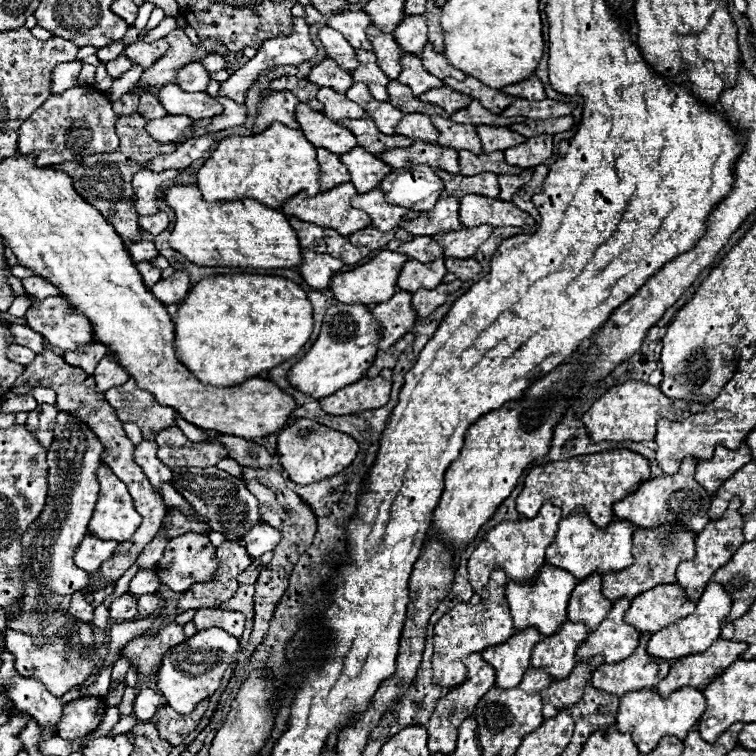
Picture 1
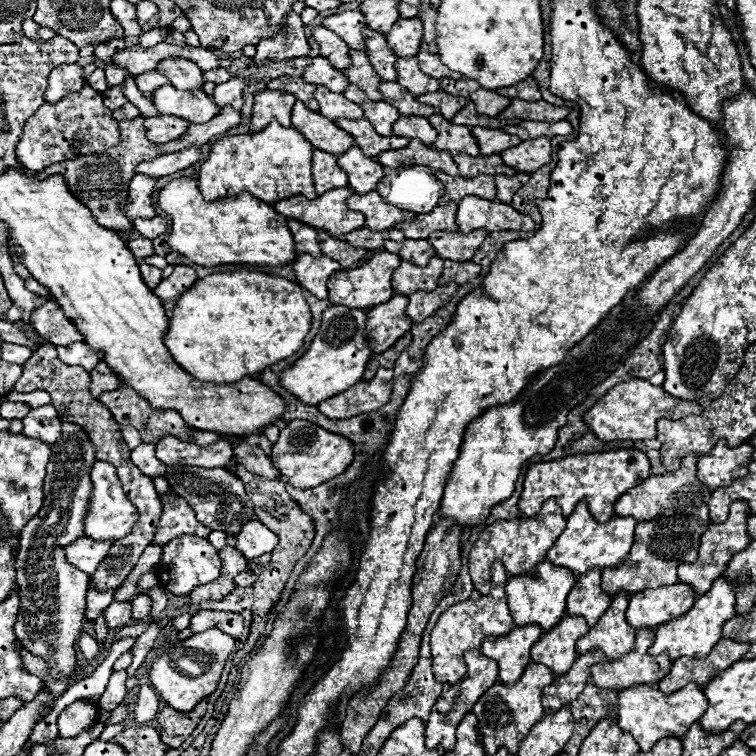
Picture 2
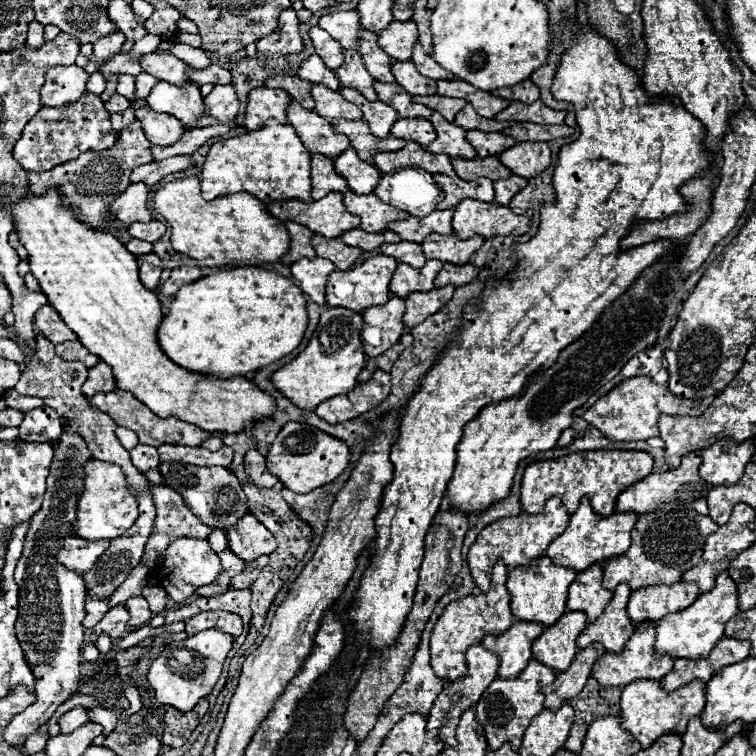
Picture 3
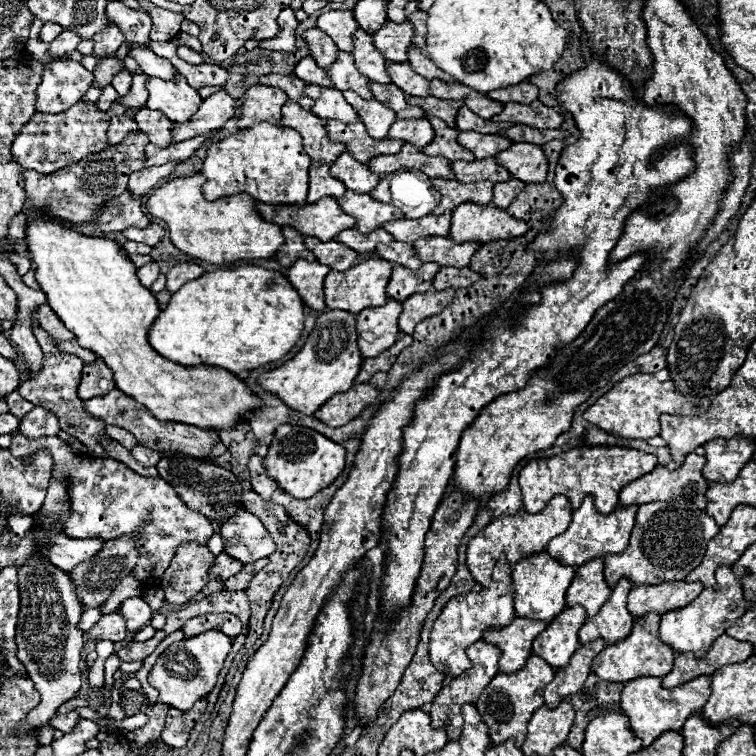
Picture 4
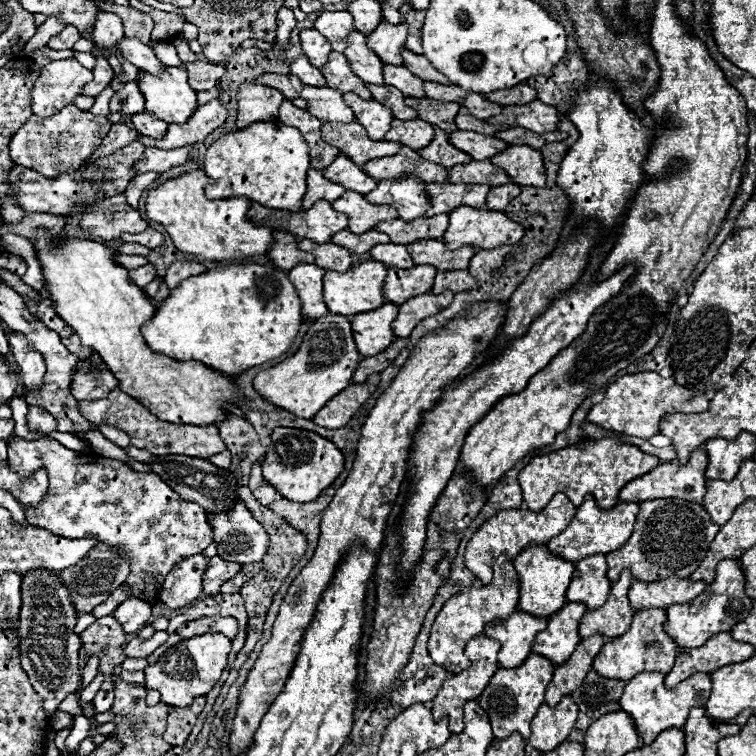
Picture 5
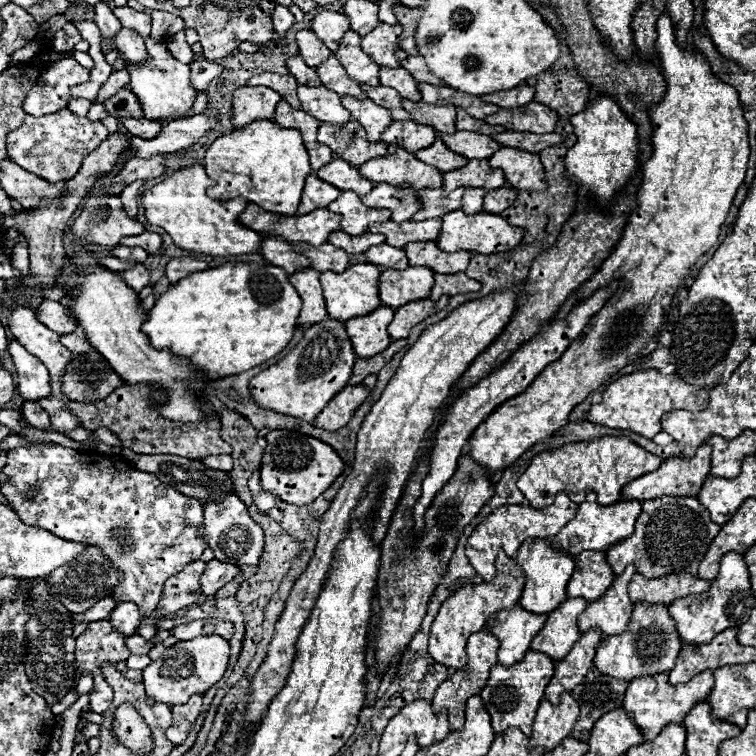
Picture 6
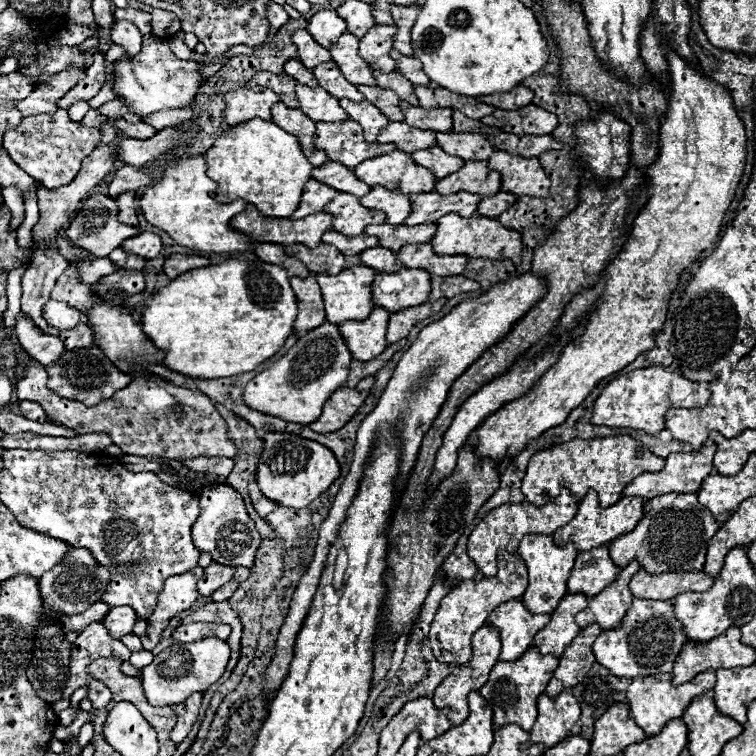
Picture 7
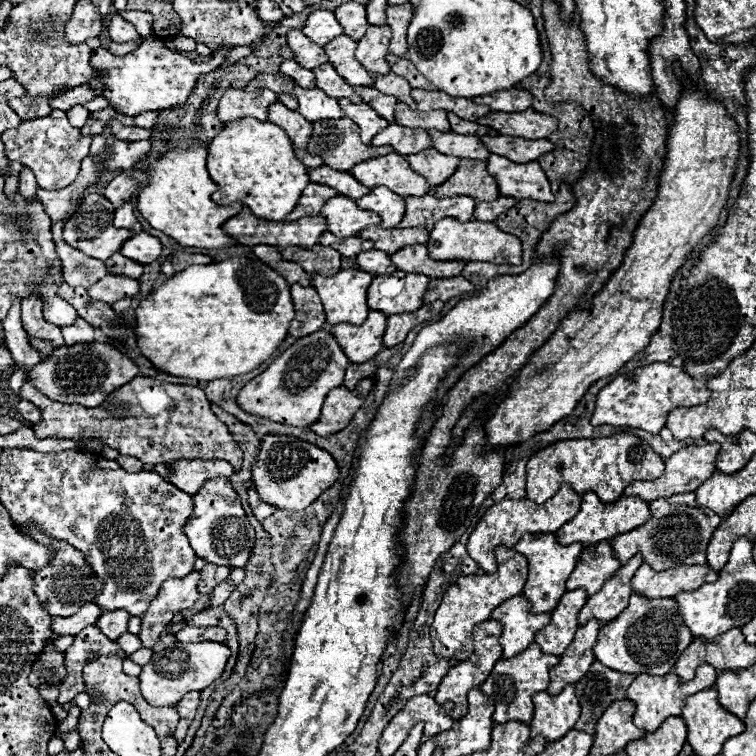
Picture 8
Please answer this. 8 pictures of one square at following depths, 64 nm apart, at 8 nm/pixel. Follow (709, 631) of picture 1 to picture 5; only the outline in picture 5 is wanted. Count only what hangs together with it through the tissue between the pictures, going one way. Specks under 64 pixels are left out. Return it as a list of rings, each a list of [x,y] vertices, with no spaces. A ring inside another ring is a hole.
[[[726,558],[716,568],[716,580],[708,584],[708,588],[700,596],[696,596],[696,600],[672,604],[672,608],[666,610],[666,632],[676,640],[678,646],[698,648],[704,646],[712,636],[730,632],[740,620],[746,620],[752,604],[754,600],[746,596],[746,578],[742,572],[742,564],[734,558]]]

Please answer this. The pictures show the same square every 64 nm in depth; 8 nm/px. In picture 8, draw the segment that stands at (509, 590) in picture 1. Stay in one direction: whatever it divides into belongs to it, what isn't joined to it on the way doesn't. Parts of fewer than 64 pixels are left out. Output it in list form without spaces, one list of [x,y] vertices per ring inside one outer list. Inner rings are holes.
[[[526,532],[514,548],[520,554],[524,554],[528,558],[528,564],[530,564],[528,580],[526,580],[522,594],[532,602],[534,612],[552,612],[566,592],[566,580],[570,578],[570,574],[572,574],[572,570],[574,570],[578,558],[582,554],[582,546],[570,544],[568,548],[560,548],[560,544],[556,544],[554,534]]]

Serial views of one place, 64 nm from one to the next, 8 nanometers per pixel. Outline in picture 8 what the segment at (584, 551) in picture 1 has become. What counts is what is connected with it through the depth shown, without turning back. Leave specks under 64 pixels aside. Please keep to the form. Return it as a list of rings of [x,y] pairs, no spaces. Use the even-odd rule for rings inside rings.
[[[586,492],[582,496],[580,512],[556,532],[556,538],[562,546],[574,544],[574,542],[580,542],[580,544],[588,546],[588,544],[596,544],[596,542],[602,542],[602,540],[610,540],[616,534],[630,532],[638,526],[644,526],[648,522],[648,518],[650,518],[650,508],[648,508],[648,504],[644,504],[644,500],[641,498],[622,496],[620,500],[616,500],[612,504],[602,504],[596,494]]]

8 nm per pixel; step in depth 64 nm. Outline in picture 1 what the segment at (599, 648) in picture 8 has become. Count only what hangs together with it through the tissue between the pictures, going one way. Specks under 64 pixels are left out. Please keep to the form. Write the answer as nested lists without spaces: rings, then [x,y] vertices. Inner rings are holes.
[[[650,632],[640,634],[638,648],[616,664],[602,664],[592,672],[592,686],[608,694],[622,696],[624,692],[634,692],[642,688],[656,688],[658,682],[670,672],[670,664],[662,658],[652,658],[646,652]]]

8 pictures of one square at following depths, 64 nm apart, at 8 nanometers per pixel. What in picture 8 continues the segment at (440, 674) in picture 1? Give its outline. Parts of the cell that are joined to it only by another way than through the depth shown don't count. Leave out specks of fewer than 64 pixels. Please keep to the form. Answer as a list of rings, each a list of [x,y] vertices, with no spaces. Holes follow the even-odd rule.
[[[500,546],[495,550],[495,556],[498,563],[496,574],[470,574],[470,576],[460,576],[456,584],[452,584],[446,594],[442,596],[442,602],[436,610],[430,636],[434,644],[434,652],[440,658],[456,658],[456,660],[466,660],[473,652],[473,630],[476,624],[484,622],[490,618],[492,610],[500,606],[504,600],[510,596],[522,594],[522,588],[526,584],[526,574],[528,574],[528,562],[526,556]]]

